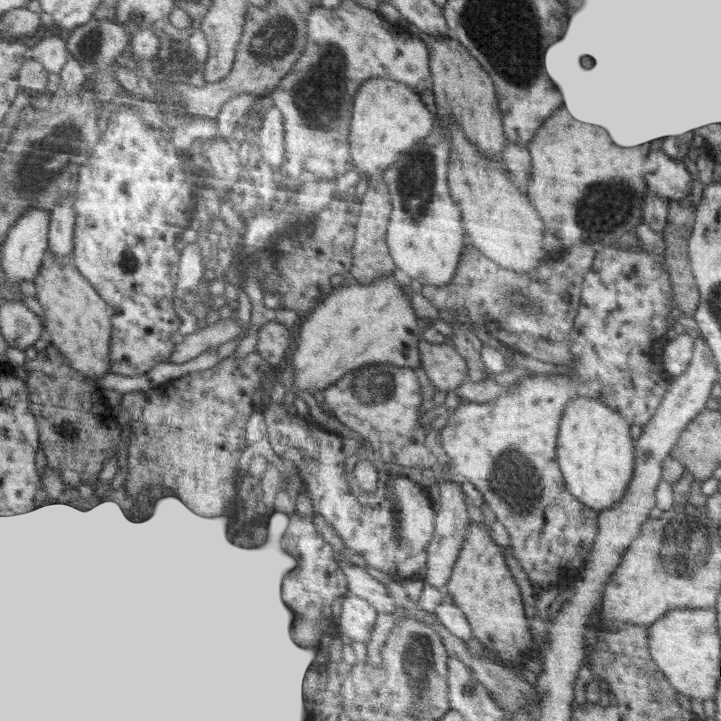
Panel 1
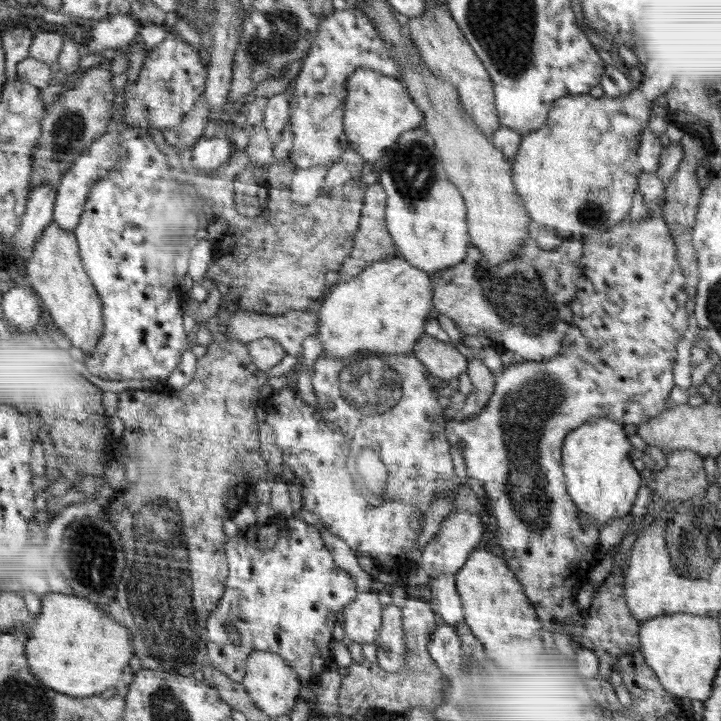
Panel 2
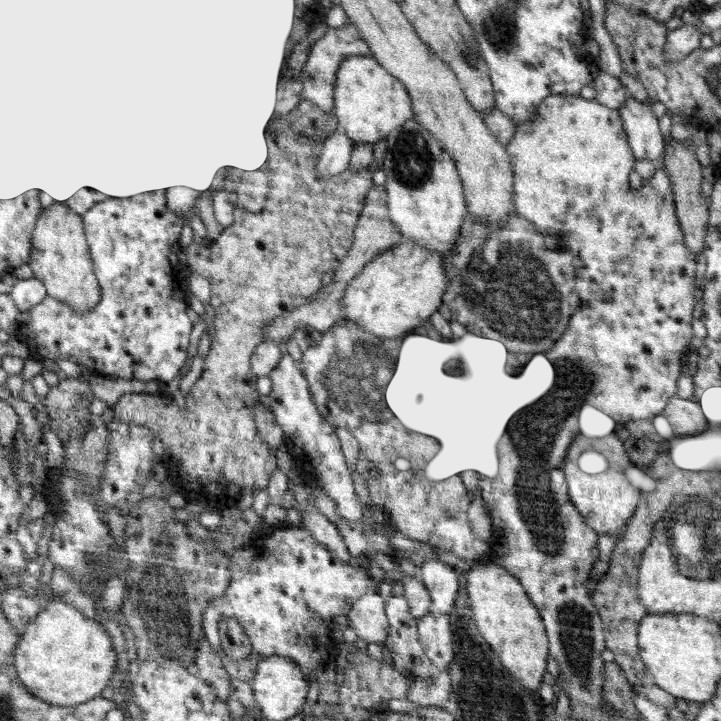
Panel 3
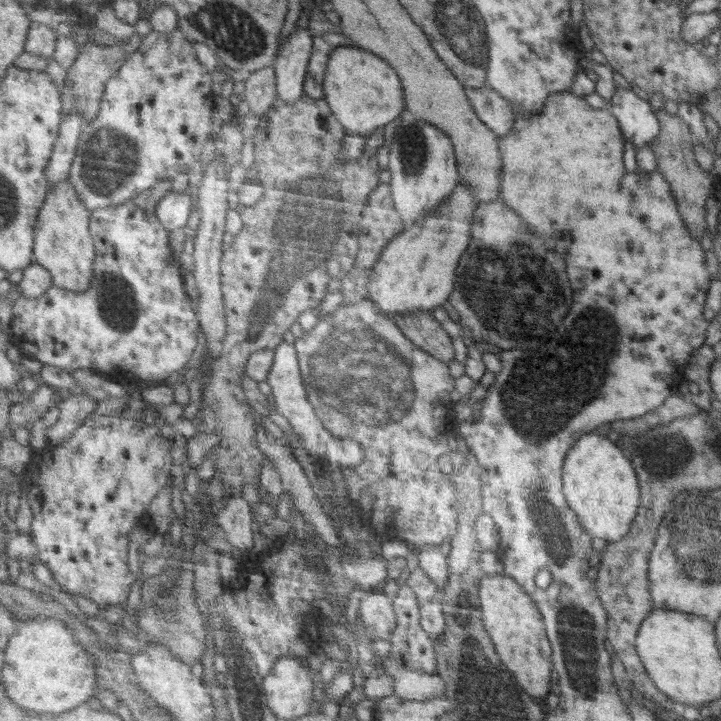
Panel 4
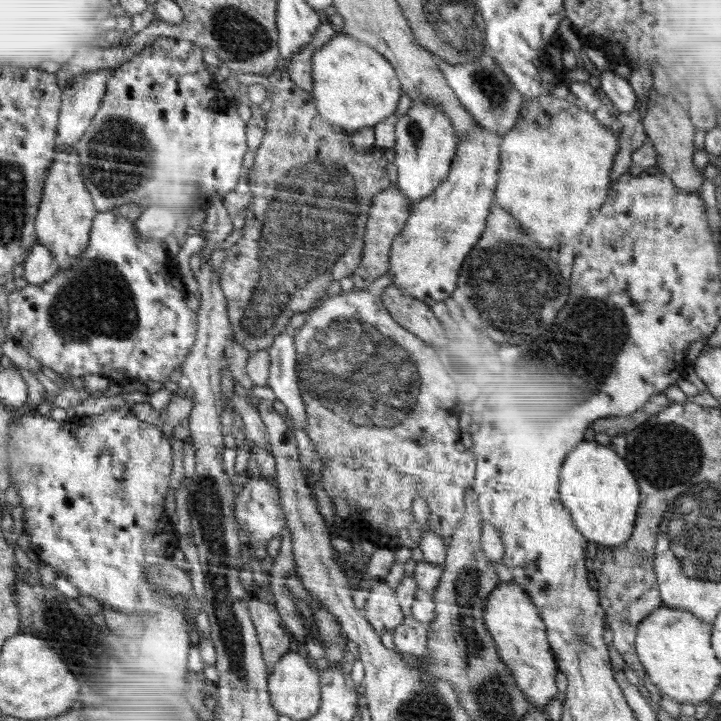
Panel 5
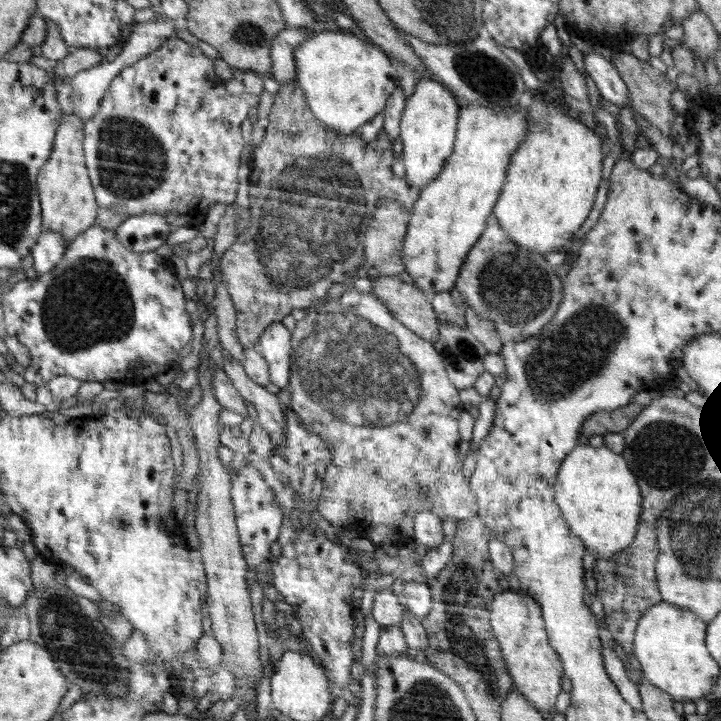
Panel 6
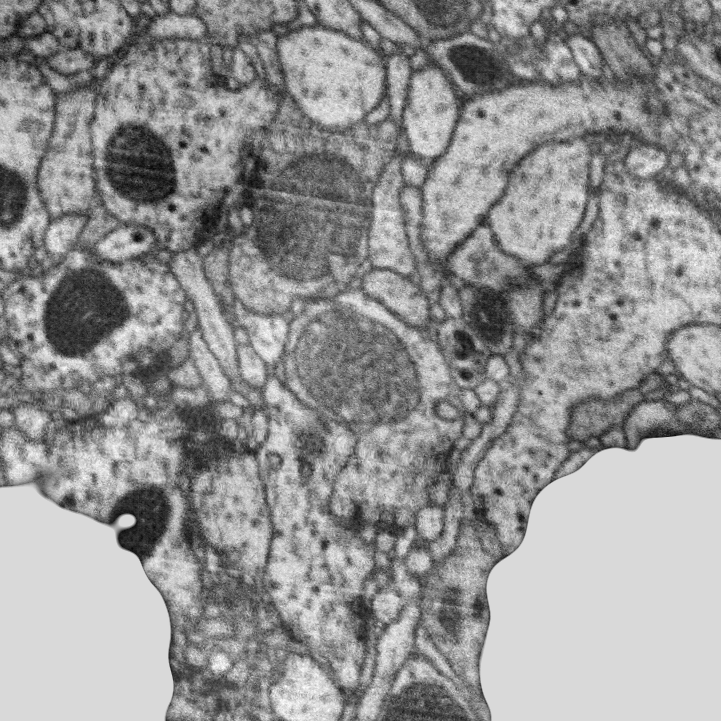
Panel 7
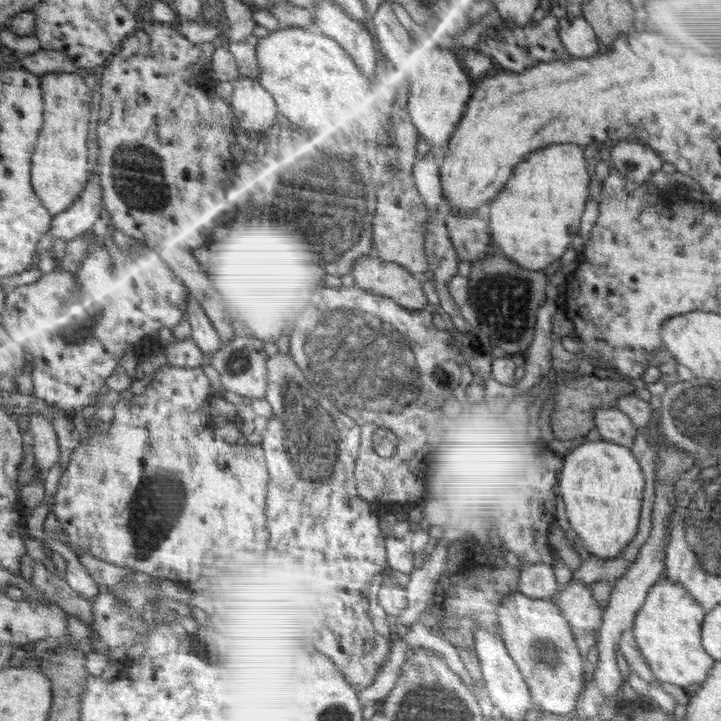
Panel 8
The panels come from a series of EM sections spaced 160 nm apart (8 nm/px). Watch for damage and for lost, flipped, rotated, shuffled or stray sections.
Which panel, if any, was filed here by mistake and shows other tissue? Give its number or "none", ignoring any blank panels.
none

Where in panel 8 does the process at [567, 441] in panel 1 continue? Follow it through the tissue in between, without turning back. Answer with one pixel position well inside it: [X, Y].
[602, 492]

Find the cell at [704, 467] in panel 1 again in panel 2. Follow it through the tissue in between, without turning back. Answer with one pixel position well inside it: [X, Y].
[708, 430]

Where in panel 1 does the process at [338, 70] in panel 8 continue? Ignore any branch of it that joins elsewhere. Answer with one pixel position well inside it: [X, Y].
[388, 118]

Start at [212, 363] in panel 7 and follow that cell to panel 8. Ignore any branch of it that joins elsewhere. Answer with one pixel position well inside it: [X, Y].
[204, 335]

